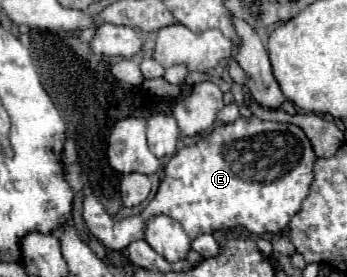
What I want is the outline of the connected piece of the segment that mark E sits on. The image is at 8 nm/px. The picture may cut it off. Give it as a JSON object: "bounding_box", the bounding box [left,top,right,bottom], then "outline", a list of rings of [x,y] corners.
{"bounding_box":[82,116,316,252],"outline":[[[242,116],[232,124],[216,126],[210,136],[176,152],[164,168],[164,180],[154,200],[140,216],[112,220],[86,182],[82,218],[92,236],[110,252],[124,252],[130,242],[144,238],[144,222],[156,214],[166,214],[180,222],[190,238],[234,226],[244,226],[252,234],[276,234],[300,210],[312,184],[314,162],[316,154],[302,128]]]}

